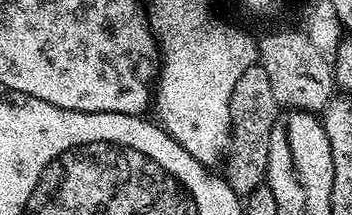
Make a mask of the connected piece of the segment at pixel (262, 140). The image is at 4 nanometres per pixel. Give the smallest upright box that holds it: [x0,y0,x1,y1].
[225,65,281,196]

